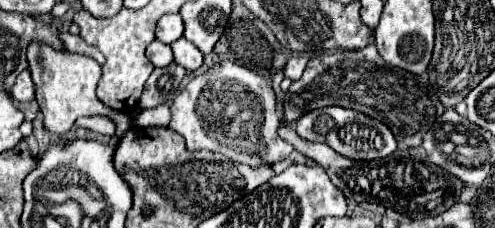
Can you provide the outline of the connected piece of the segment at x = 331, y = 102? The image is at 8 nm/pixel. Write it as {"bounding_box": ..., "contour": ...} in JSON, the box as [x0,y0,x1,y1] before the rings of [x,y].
{"bounding_box":[272,44,444,146],"contour":[[[370,44],[360,50],[344,50],[336,54],[316,56],[308,62],[300,80],[292,82],[286,94],[280,84],[284,79],[283,70],[278,70],[272,78],[272,87],[277,100],[282,105],[284,98],[284,118],[286,122],[298,120],[302,114],[314,108],[324,106],[342,106],[358,110],[370,118],[384,122],[396,136],[400,146],[420,146],[422,136],[434,126],[434,122],[442,116],[444,106],[436,96],[434,88],[428,82],[428,76],[414,76],[406,70],[390,66],[382,60],[376,46]]]}

